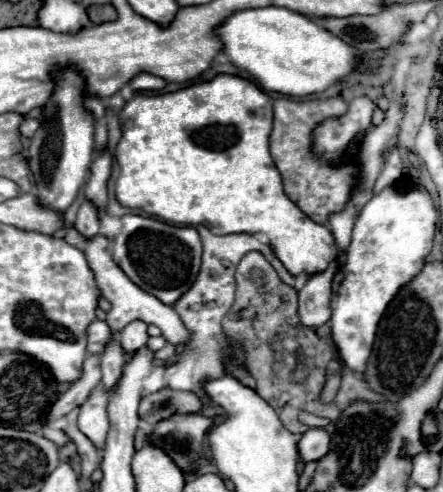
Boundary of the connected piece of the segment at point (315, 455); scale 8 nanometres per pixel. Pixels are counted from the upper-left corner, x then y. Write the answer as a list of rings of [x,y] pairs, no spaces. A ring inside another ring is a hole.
[[[310,428],[308,432],[302,434],[302,438],[298,440],[298,460],[308,464],[314,460],[320,460],[322,456],[326,456],[328,448],[330,448],[330,434],[324,432],[322,428]]]

